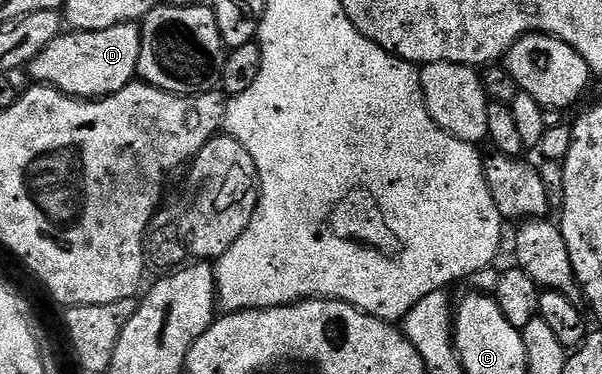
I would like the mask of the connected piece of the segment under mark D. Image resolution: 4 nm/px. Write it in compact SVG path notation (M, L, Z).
M118 24L96 32L67 30L31 60L29 73L35 84L46 84L76 100L102 100L105 96L116 96L133 83L140 58L141 34L135 24Z

